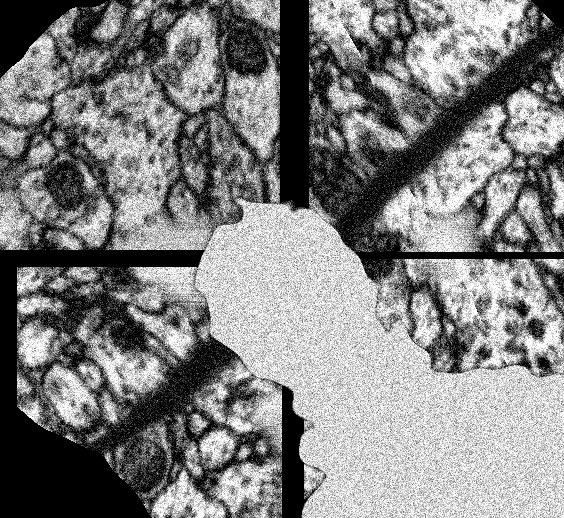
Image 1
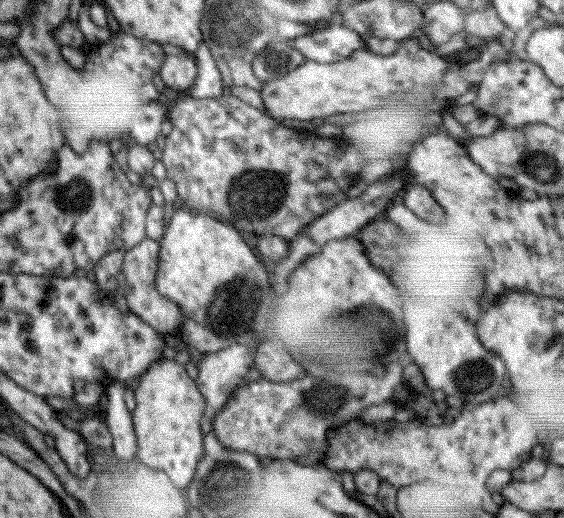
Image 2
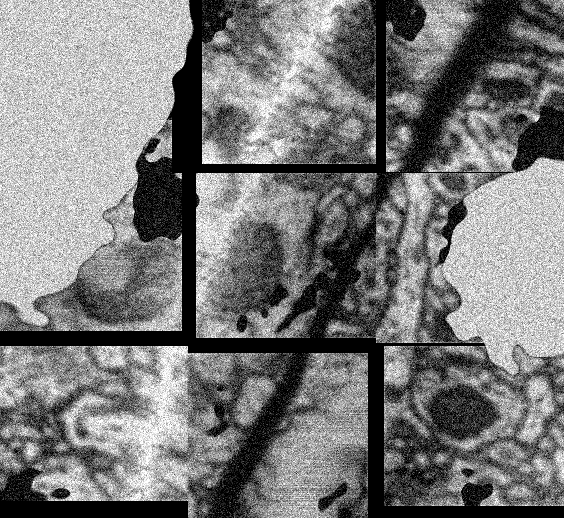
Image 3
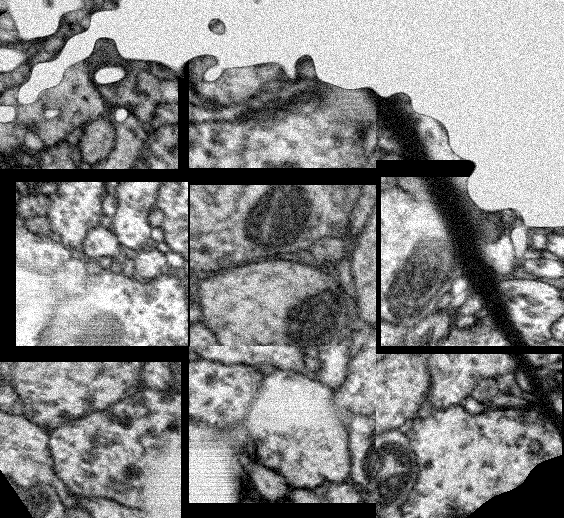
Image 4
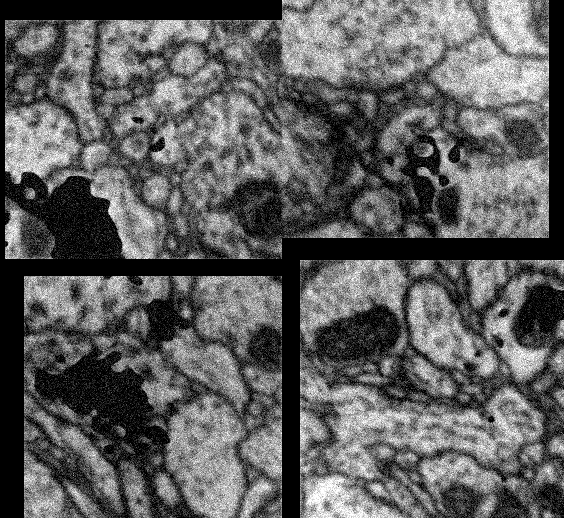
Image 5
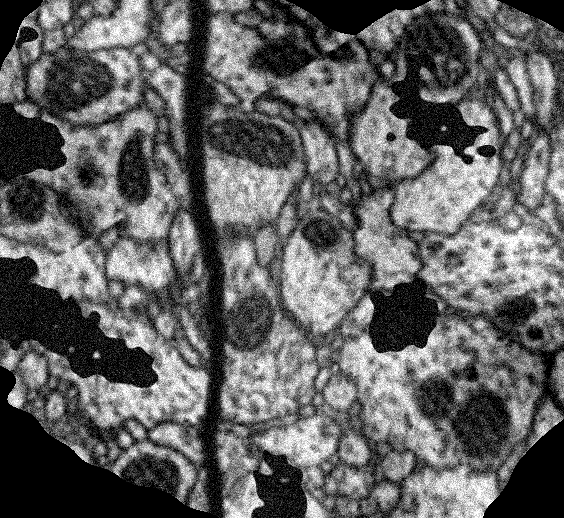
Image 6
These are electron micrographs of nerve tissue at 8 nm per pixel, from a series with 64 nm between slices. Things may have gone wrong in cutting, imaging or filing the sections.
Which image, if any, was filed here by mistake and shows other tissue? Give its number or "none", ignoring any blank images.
3

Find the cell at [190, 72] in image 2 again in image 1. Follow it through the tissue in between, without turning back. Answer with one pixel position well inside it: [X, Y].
[217, 444]

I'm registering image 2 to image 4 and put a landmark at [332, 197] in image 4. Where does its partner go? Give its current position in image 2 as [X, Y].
[304, 208]

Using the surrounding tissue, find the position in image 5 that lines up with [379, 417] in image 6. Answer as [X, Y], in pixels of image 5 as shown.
[121, 182]

